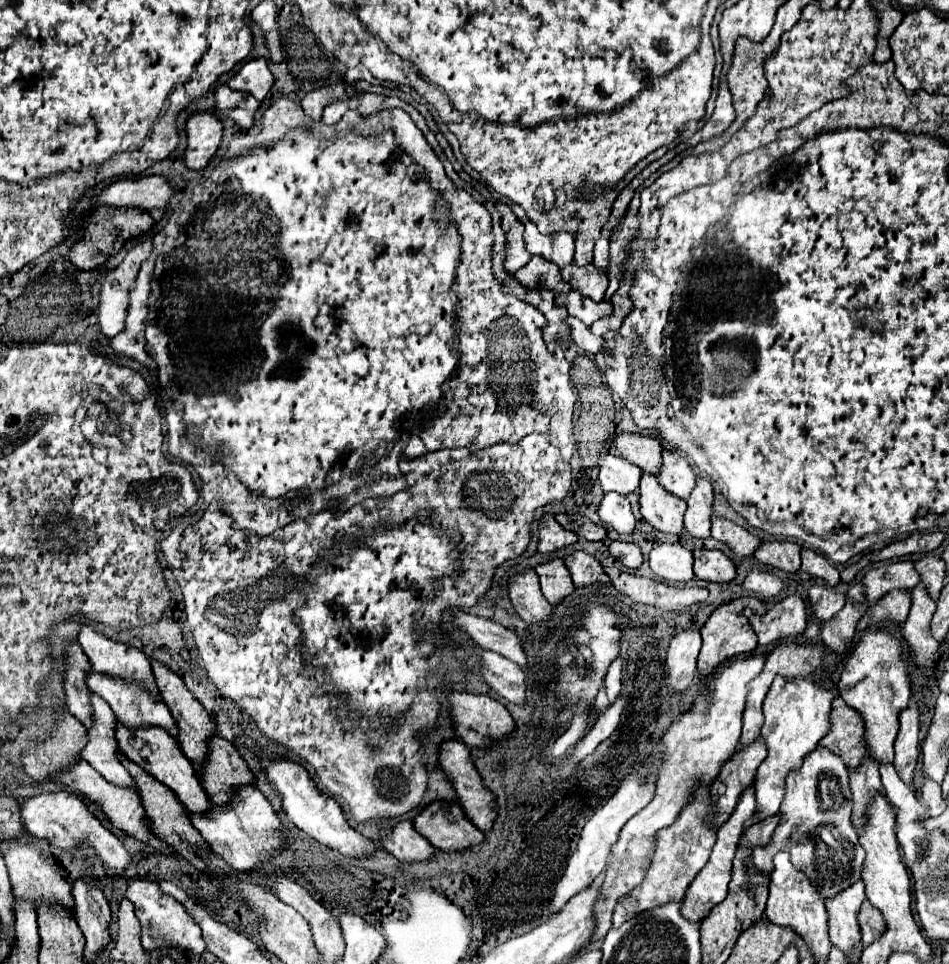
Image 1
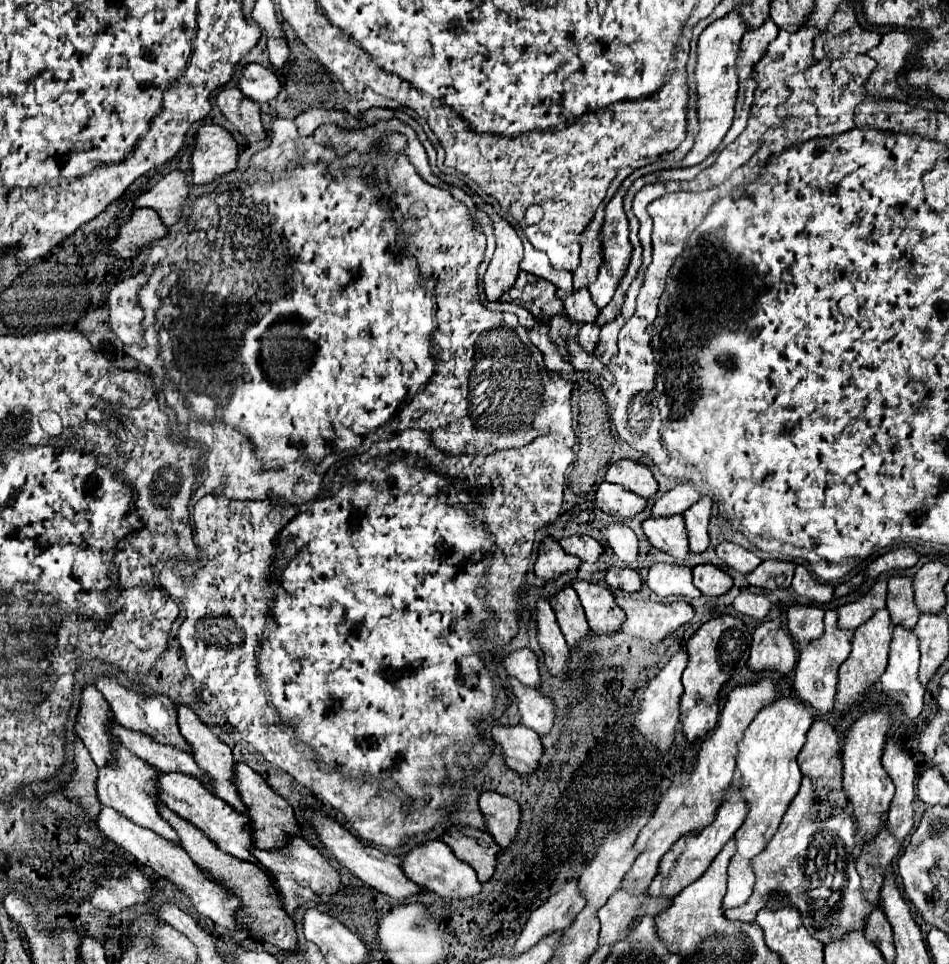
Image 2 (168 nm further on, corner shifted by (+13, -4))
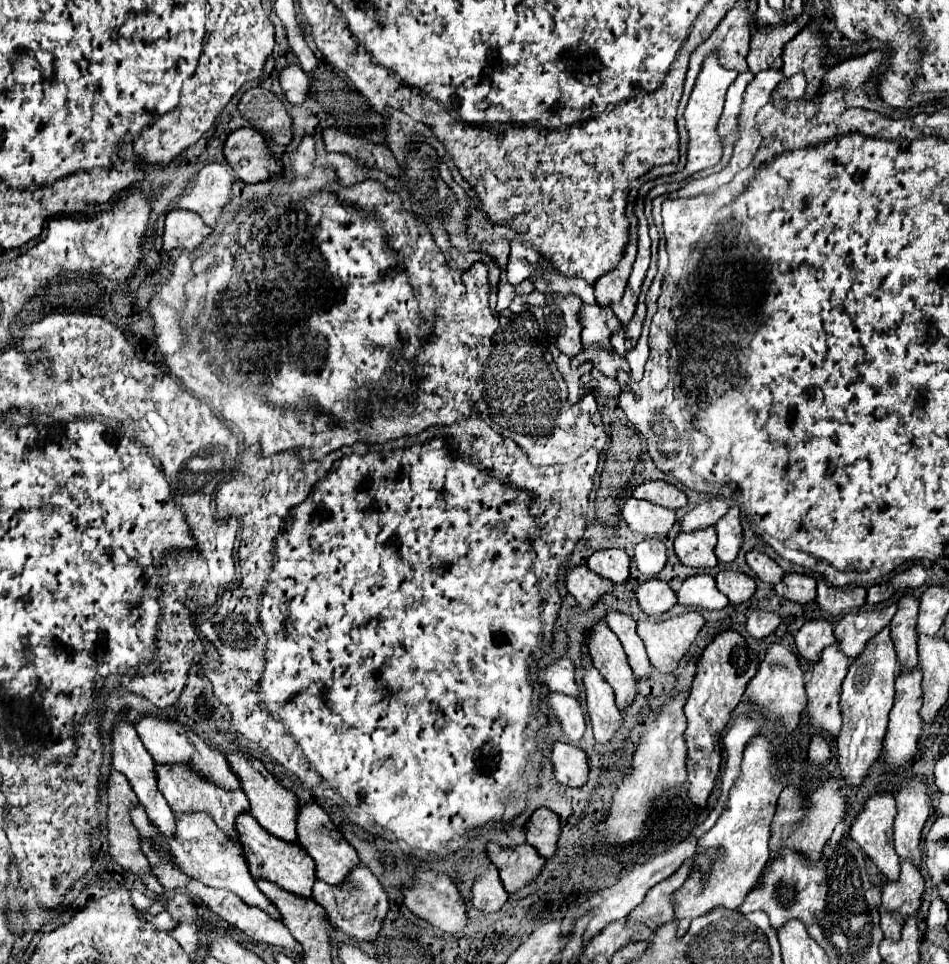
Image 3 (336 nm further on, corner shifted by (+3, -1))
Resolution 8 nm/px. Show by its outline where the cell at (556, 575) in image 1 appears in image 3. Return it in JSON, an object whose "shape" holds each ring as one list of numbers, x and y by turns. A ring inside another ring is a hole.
{"shape":[[600,621,592,631,592,635,588,637,588,649,590,649,594,667,612,685,616,693,618,709,626,711,638,695,638,689,636,689,638,679,632,673,632,667,628,663,622,643,604,621]]}

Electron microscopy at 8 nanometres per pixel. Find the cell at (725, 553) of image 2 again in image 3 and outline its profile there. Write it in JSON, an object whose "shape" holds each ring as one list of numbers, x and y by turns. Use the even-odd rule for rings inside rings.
{"shape":[[750,551,746,555,746,563,756,573,756,577,768,585,776,585,784,577,784,569,774,559,770,559,768,555,764,555,760,551]]}

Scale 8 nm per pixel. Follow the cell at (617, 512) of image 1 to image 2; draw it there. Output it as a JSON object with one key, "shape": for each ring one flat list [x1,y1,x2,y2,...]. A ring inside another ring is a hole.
{"shape":[[610,522,604,526,602,530,604,538,608,540,610,548,614,550,614,554,624,560,624,562,634,562,636,554,638,554,638,538,632,532,630,526,622,524,622,522]]}

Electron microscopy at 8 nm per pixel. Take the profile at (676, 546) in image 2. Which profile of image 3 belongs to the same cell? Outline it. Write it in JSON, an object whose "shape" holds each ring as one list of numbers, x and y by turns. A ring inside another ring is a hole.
{"shape":[[708,527,708,531,680,533,674,541,674,549,676,549,680,563,688,567,698,567,698,569,718,565,714,547,716,547,716,529,714,527]]}

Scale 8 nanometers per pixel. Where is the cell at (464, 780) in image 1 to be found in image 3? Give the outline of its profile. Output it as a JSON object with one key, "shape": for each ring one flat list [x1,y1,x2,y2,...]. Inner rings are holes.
{"shape":[[536,809,532,819,526,823,528,843,534,845,542,857,550,859,558,849,560,817,550,809]]}

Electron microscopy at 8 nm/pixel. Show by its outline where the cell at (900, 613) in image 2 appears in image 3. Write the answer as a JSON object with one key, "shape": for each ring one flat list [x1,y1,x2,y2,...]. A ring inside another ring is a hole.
{"shape":[[906,595,898,601,898,611,890,623,890,637,894,641,896,657,900,661,900,671,912,671,918,663,916,653,916,615,918,615,918,599]]}

